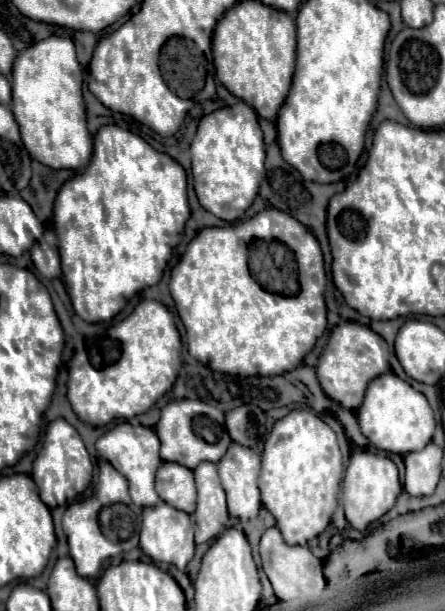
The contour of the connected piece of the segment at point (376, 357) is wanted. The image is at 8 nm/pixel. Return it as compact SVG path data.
M342 322L332 330L330 340L318 360L316 374L328 398L332 398L348 410L358 410L370 380L384 374L388 368L388 346L384 338L358 322Z

